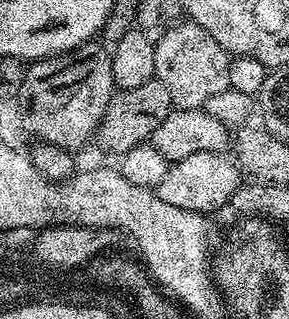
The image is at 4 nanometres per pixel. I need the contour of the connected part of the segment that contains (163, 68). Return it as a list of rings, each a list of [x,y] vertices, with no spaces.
[[[181,20],[170,26],[162,35],[157,35],[154,51],[156,52],[157,81],[164,84],[170,93],[170,101],[180,110],[197,110],[205,107],[208,96],[227,89],[230,58],[226,50],[204,28],[189,20]]]

